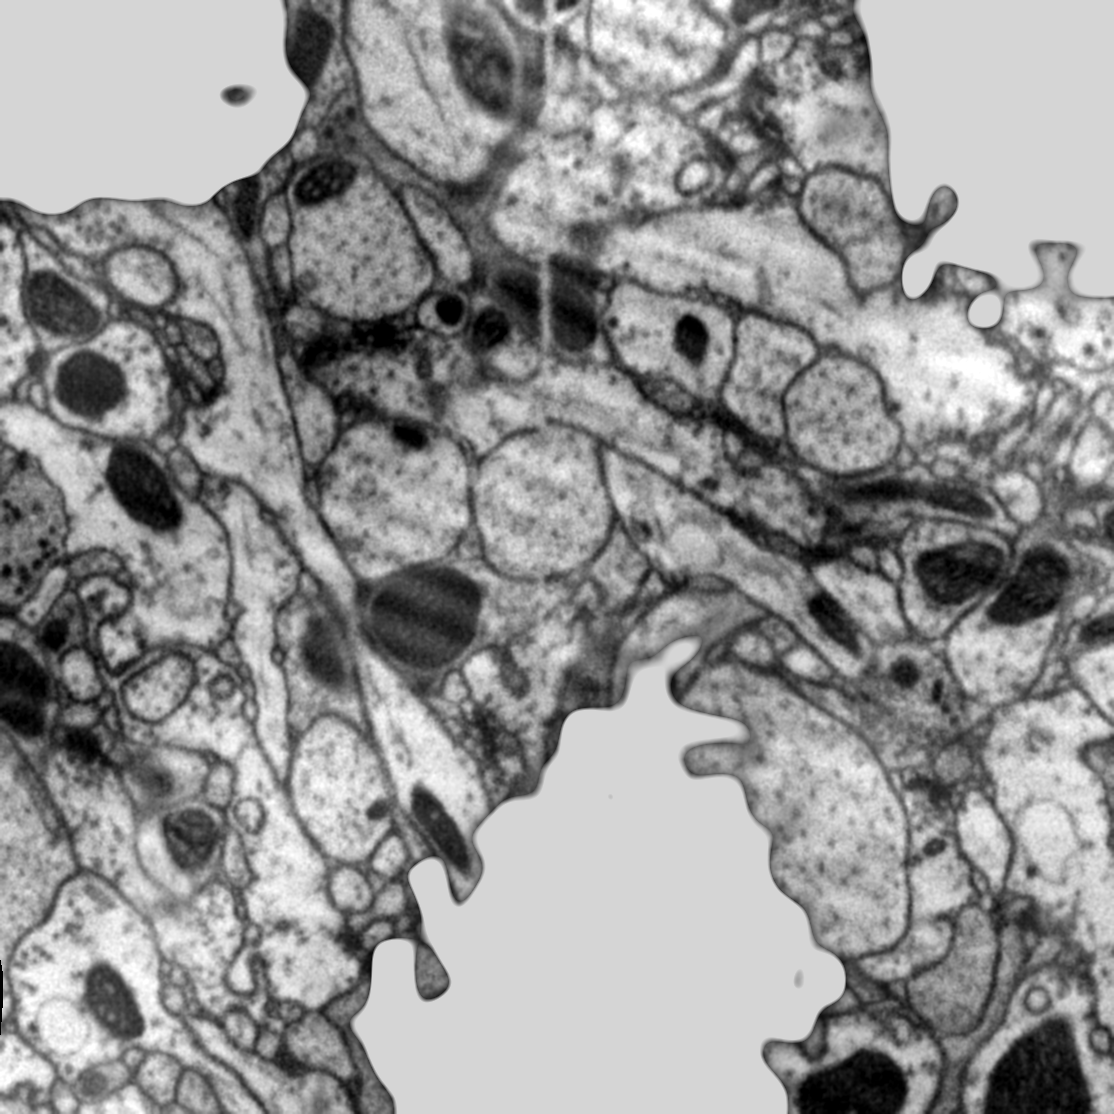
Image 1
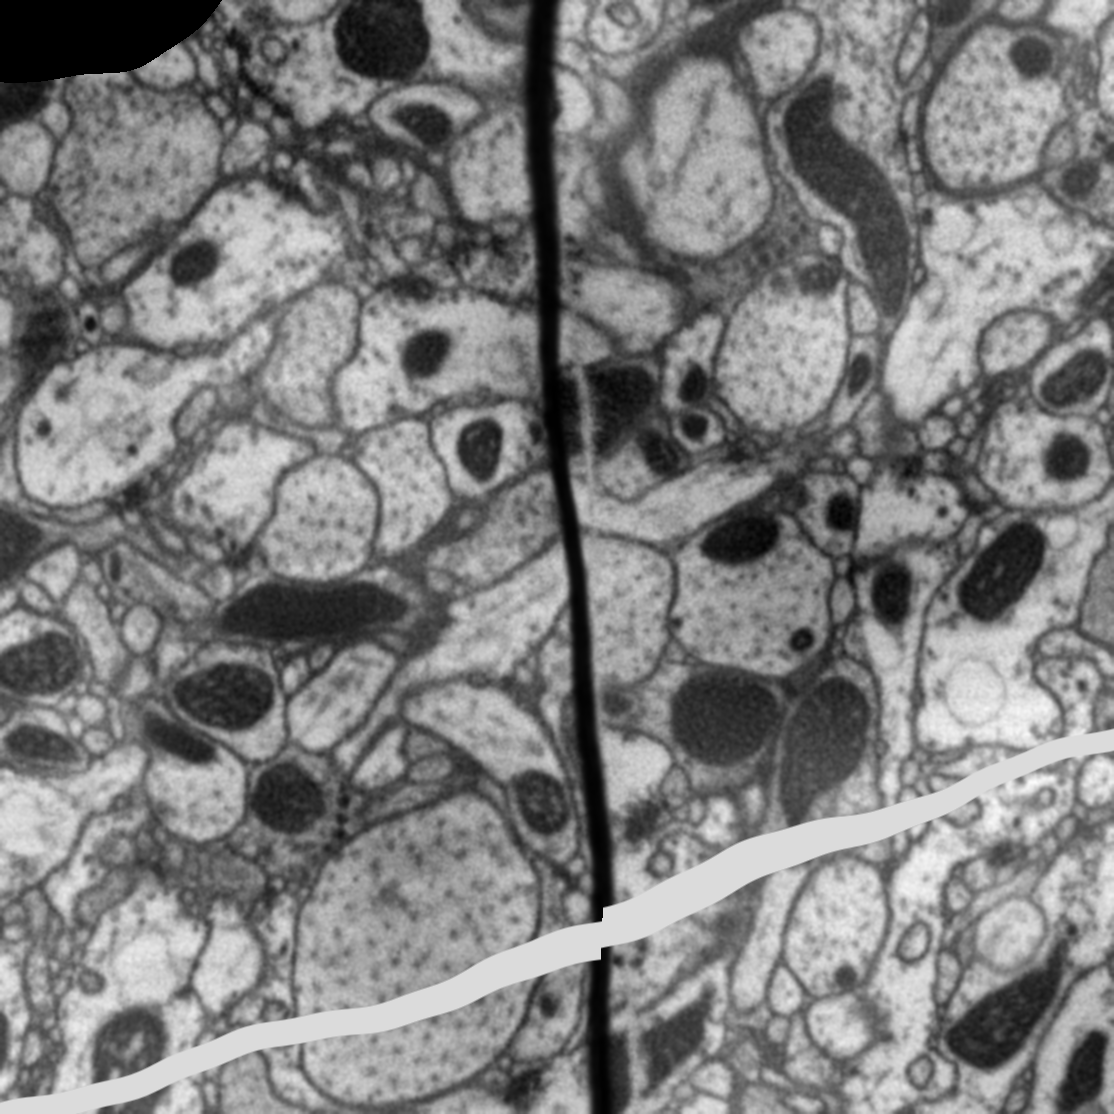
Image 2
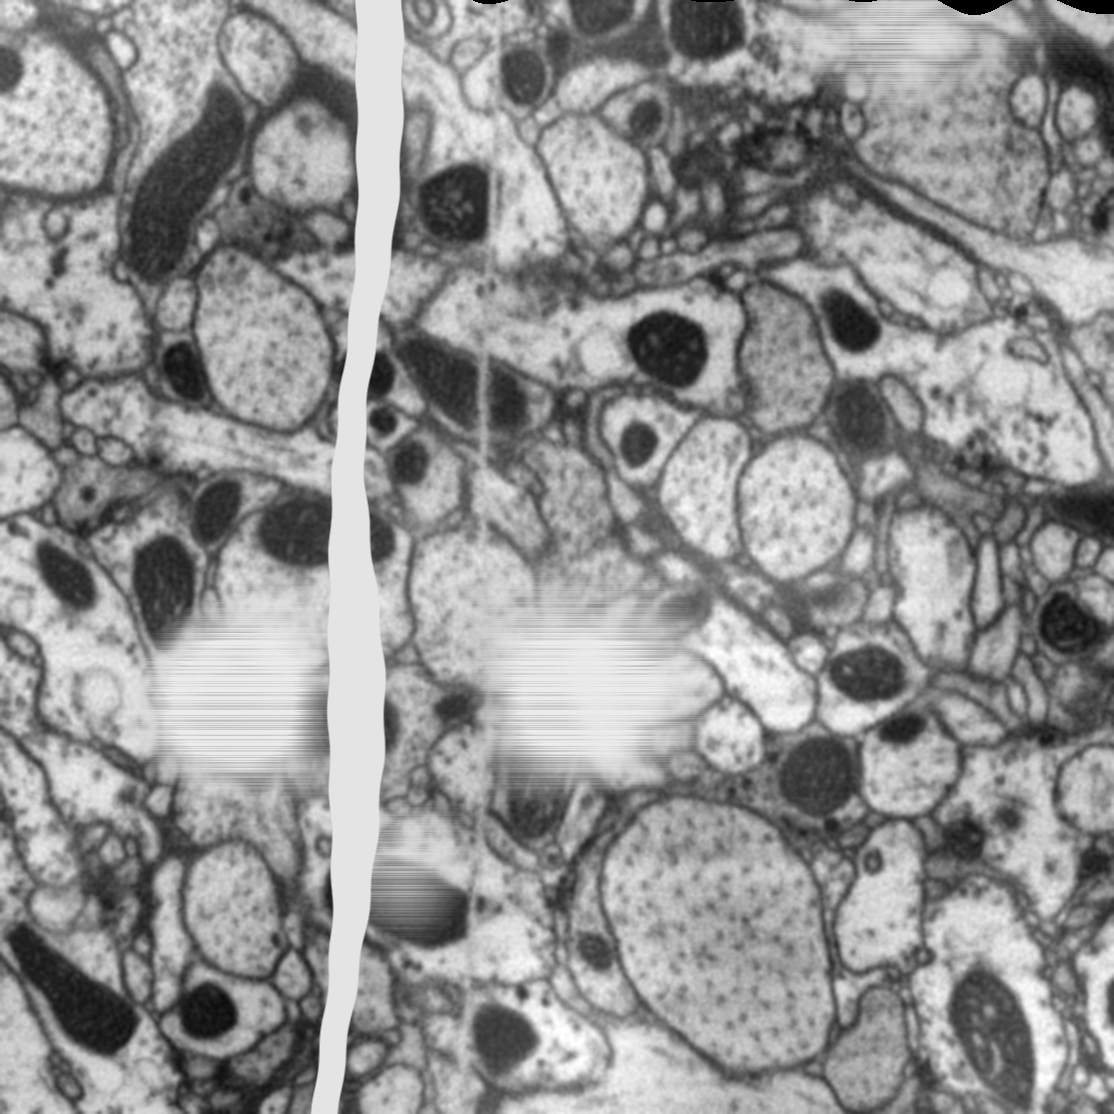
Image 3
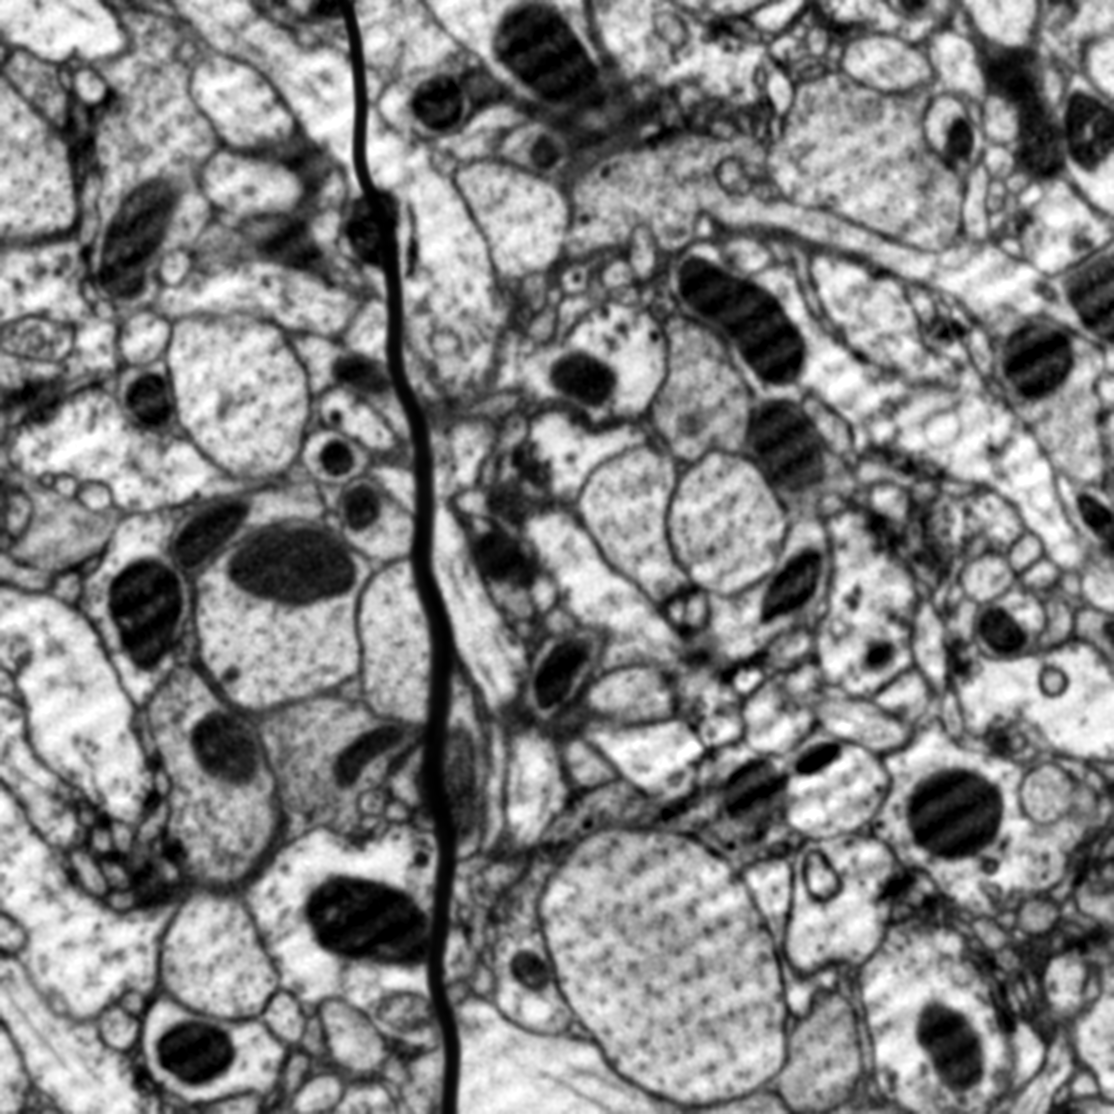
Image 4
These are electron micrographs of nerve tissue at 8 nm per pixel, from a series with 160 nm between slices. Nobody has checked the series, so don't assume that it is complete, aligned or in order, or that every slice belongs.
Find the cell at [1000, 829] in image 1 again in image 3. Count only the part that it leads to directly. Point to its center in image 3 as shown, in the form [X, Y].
[880, 926]

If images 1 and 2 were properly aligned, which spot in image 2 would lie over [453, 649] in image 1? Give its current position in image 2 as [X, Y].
[688, 740]

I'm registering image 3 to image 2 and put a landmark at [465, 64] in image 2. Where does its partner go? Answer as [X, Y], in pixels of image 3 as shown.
[632, 52]

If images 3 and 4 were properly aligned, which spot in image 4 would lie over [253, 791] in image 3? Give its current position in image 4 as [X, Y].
[245, 822]

